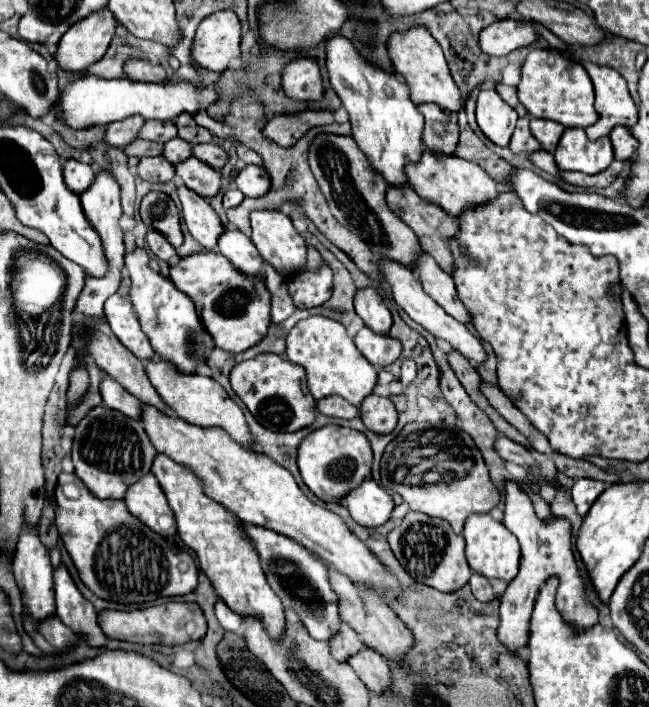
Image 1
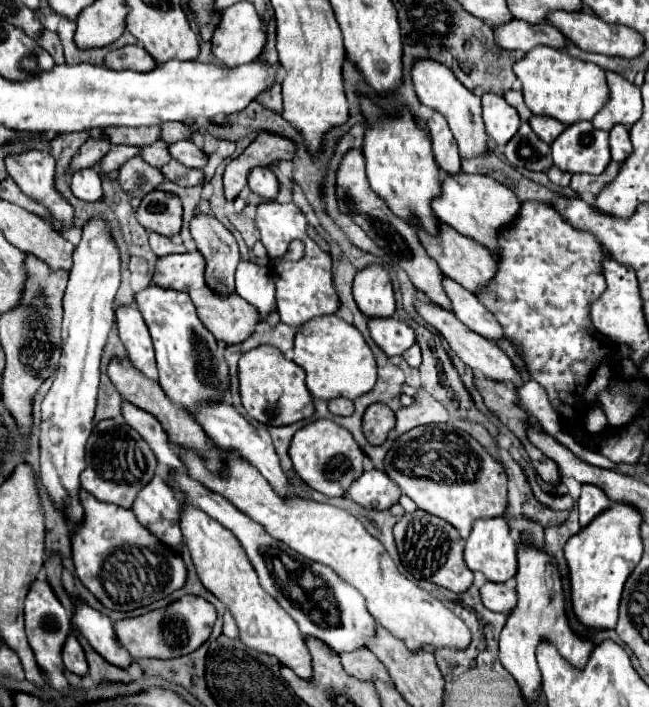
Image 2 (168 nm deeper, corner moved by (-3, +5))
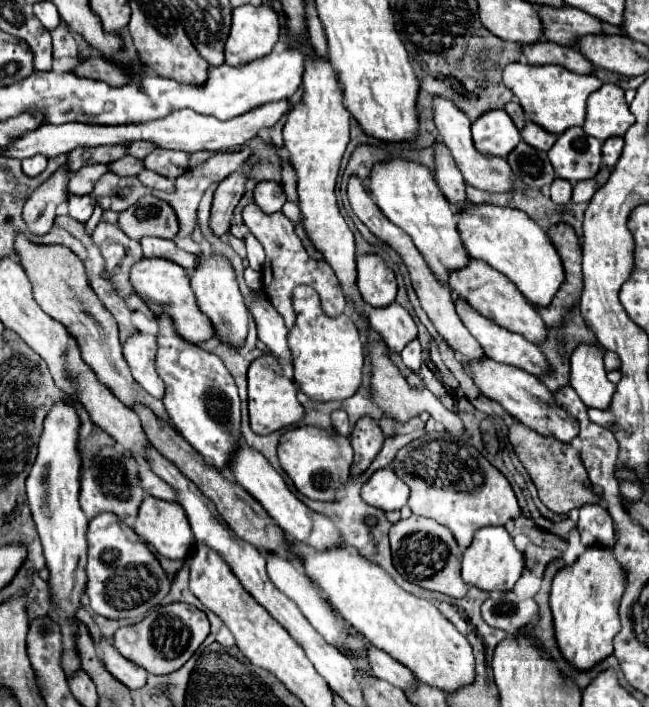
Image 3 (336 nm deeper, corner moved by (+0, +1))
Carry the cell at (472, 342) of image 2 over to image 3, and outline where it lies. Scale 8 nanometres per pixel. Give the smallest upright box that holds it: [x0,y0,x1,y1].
[468,355,578,443]

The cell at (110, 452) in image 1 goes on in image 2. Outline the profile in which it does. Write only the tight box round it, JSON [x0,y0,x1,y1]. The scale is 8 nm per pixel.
[81,419,155,509]

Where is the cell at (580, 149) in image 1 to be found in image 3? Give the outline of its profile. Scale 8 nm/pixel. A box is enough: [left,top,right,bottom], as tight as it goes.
[548,127,602,181]

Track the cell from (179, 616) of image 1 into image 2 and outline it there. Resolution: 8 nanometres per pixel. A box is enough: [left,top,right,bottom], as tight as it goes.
[115,595,217,659]

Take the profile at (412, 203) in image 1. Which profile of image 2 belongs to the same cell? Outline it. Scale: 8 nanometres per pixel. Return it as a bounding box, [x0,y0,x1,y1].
[417,223,497,293]

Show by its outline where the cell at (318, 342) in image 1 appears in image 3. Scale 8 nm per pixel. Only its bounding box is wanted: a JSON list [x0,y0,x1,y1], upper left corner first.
[288,285,364,401]

